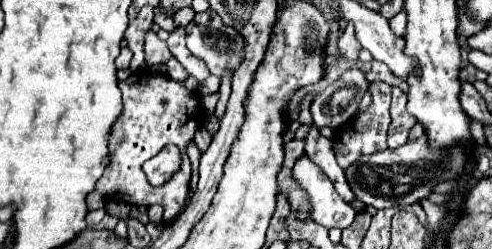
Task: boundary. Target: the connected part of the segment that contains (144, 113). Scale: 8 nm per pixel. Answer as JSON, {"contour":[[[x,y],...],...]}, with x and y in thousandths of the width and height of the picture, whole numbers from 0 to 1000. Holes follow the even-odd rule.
{"contour":[[[274,289],[254,329],[242,329],[250,369],[250,458],[226,522],[222,554],[222,618],[226,659],[213,675],[205,723],[197,731],[197,771],[213,787],[213,803],[246,803],[274,827],[311,827],[327,819],[335,835],[331,884],[343,892],[372,827],[384,763],[388,715],[388,651],[380,627],[380,578],[392,562],[404,514],[404,450],[413,450],[404,418],[404,378],[376,353],[376,329],[360,329],[331,289]],[[356,578],[368,602],[368,683],[327,755],[311,755],[299,731],[291,691],[291,651],[311,635],[331,586]]]}

